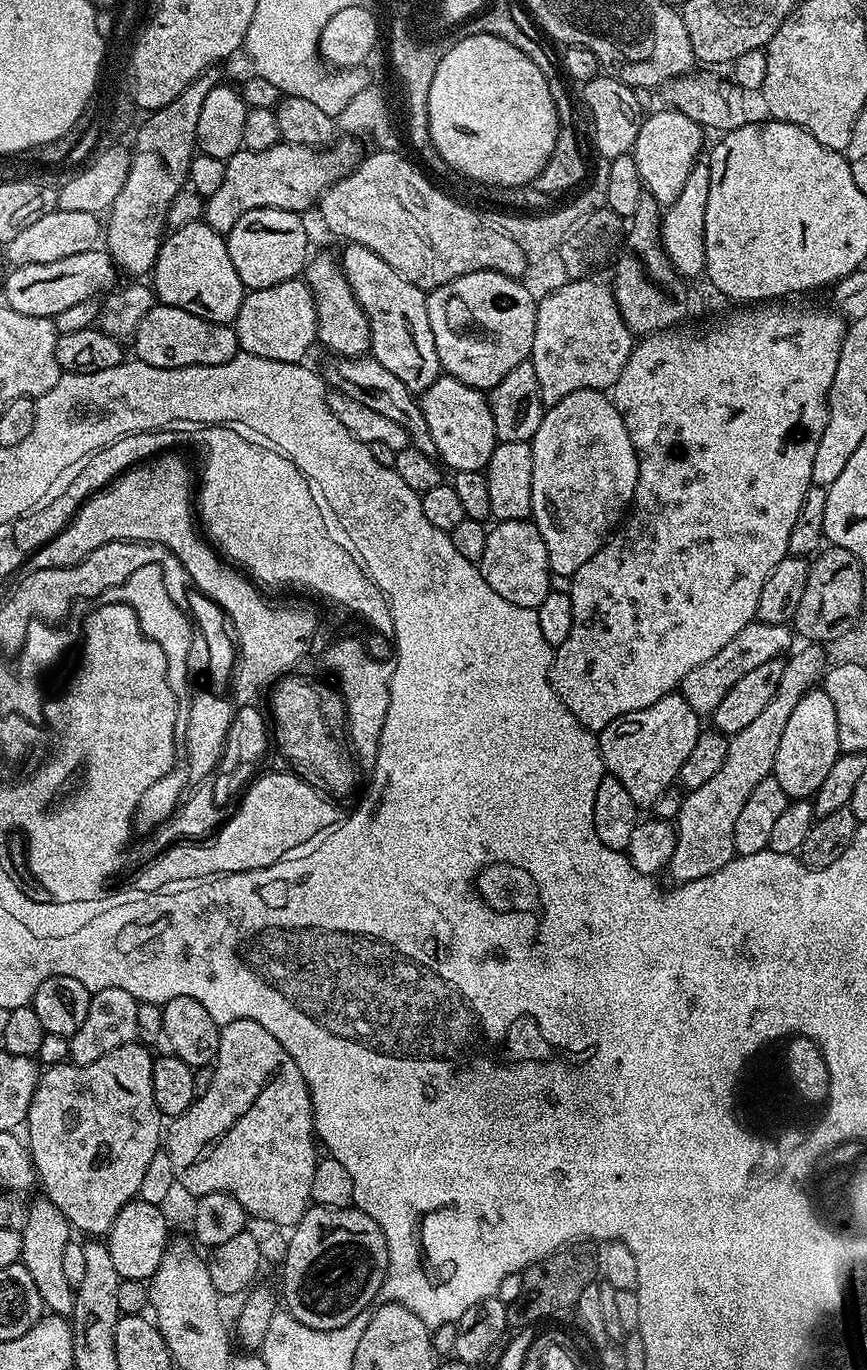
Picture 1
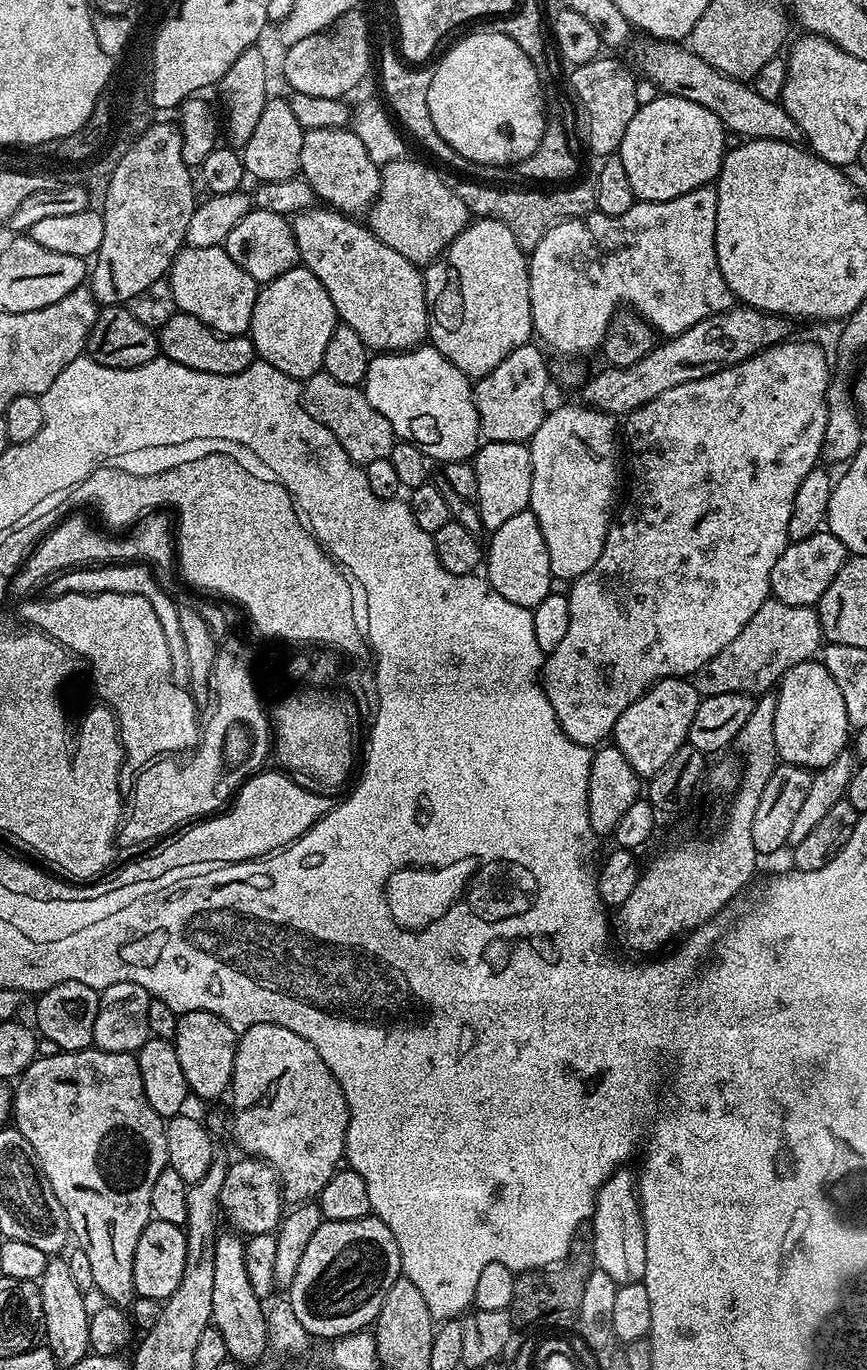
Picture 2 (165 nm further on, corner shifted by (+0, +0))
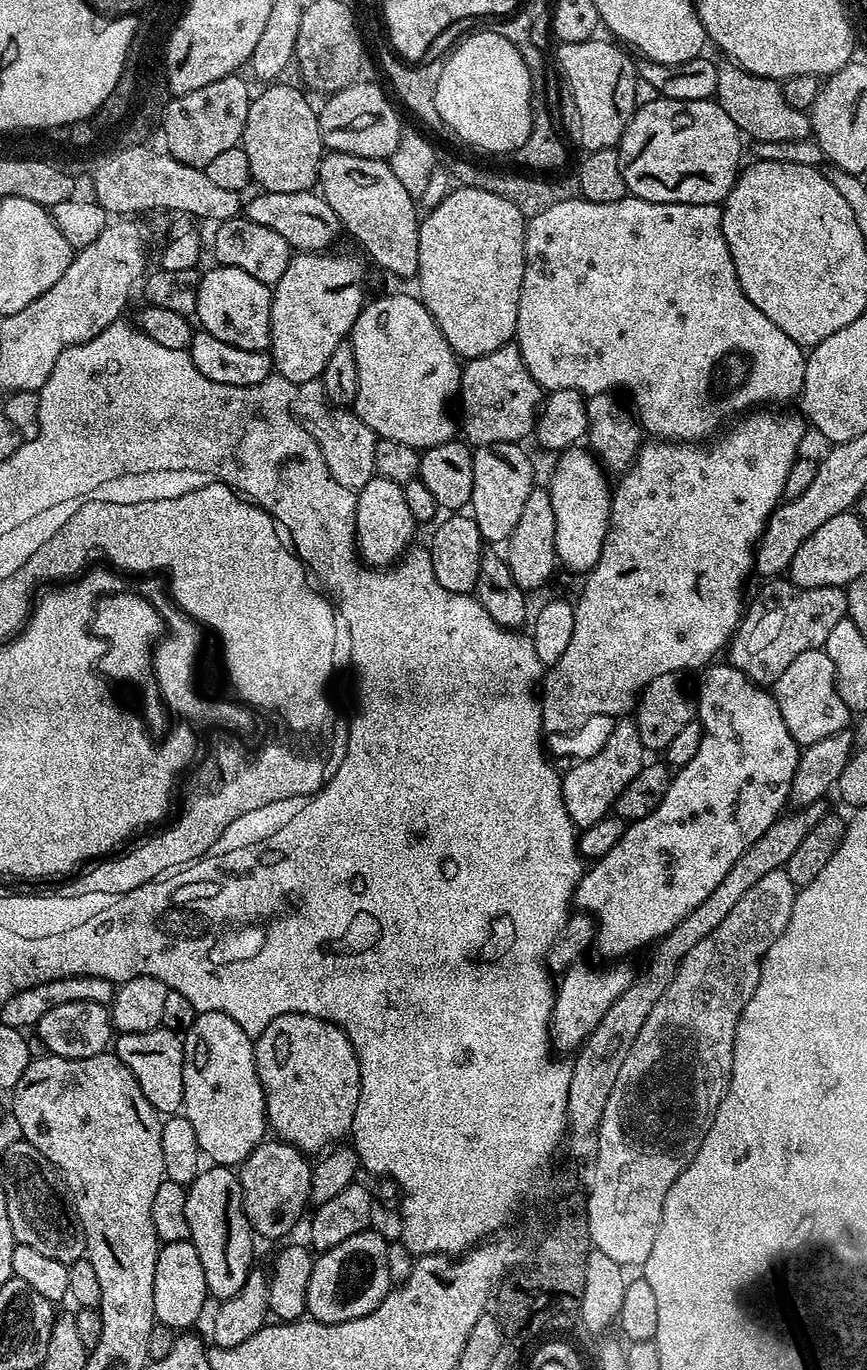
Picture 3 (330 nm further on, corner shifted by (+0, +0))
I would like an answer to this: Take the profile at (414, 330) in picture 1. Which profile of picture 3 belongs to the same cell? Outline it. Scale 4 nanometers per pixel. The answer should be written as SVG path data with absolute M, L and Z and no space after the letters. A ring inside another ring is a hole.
M309 190L295 192L294 194L282 194L281 192L257 191L257 196L252 201L247 201L246 215L250 222L258 222L258 226L270 226L277 234L282 234L286 242L294 250L302 252L323 252L331 249L332 244L339 236L342 236L340 219L319 191Z

